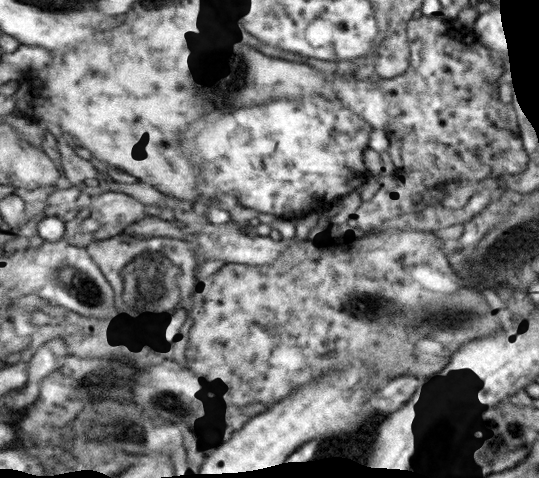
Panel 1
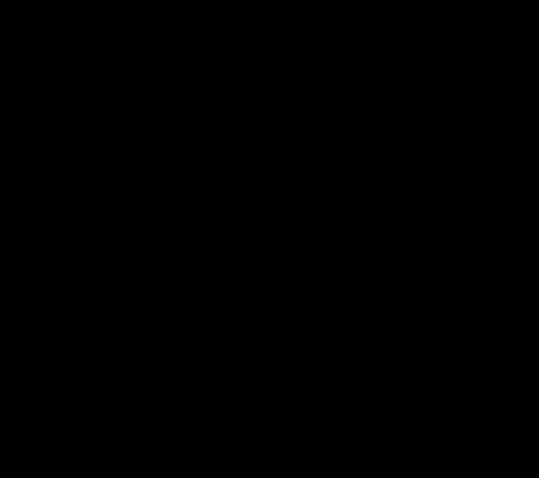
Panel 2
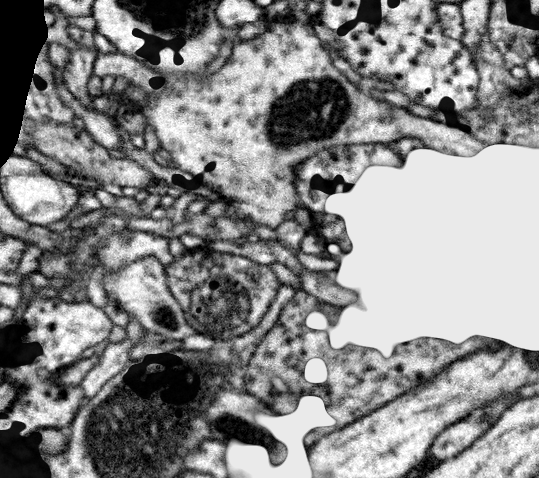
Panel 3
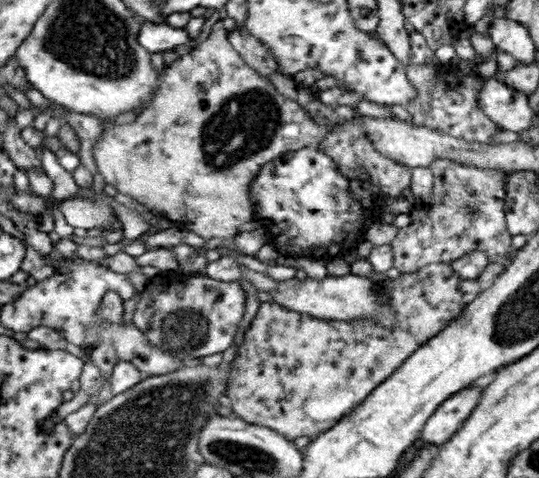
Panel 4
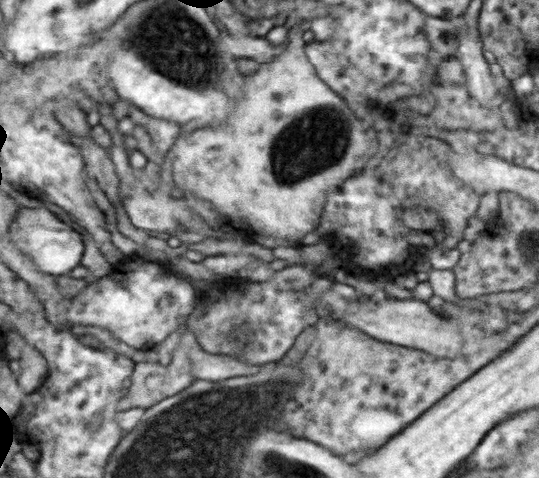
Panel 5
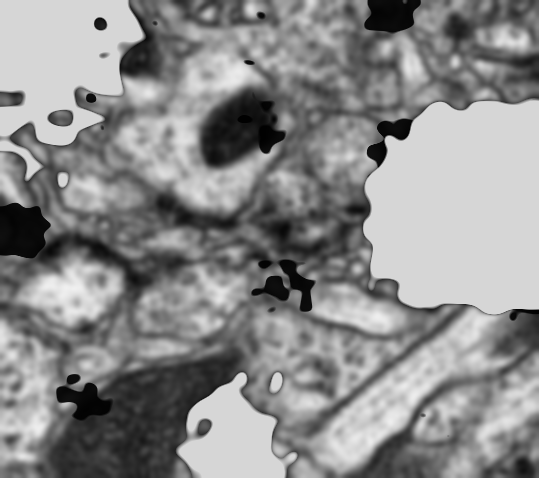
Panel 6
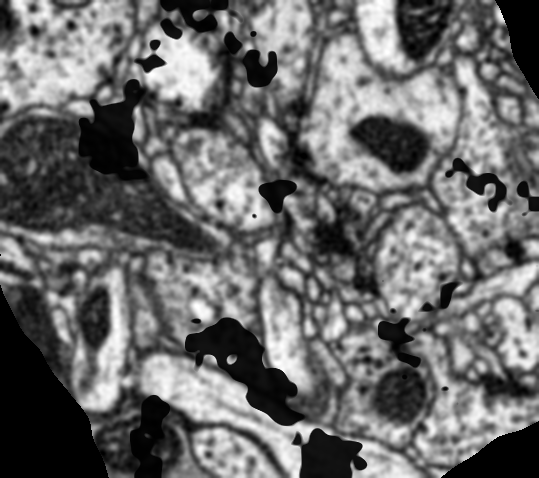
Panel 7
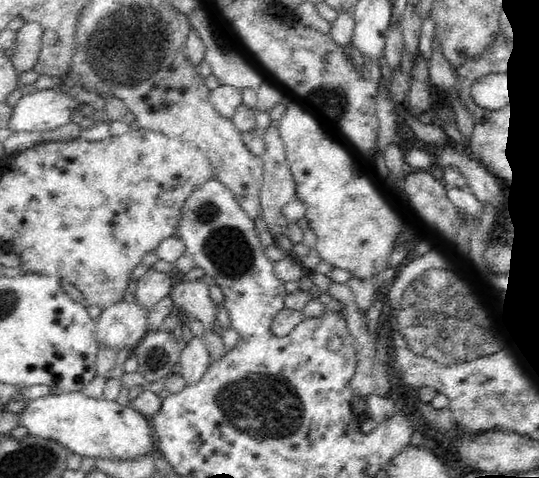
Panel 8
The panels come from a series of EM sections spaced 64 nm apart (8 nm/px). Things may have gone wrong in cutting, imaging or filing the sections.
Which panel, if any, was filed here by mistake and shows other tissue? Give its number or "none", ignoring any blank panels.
8

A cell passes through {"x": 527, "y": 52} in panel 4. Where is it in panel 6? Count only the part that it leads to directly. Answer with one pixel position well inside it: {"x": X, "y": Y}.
{"x": 507, "y": 36}

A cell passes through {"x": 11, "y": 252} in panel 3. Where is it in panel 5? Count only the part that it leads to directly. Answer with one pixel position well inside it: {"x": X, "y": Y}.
{"x": 75, "y": 419}

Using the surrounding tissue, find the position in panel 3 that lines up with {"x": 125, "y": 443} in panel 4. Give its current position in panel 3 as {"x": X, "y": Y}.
{"x": 143, "y": 407}

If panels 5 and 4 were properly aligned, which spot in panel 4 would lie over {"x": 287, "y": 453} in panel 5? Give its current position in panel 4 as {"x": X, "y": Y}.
{"x": 242, "y": 440}

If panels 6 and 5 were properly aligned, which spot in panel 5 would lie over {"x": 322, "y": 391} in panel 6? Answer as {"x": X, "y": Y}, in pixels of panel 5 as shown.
{"x": 389, "y": 413}

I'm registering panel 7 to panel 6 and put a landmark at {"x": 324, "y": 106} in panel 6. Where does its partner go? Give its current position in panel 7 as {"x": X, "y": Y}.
{"x": 451, "y": 212}

